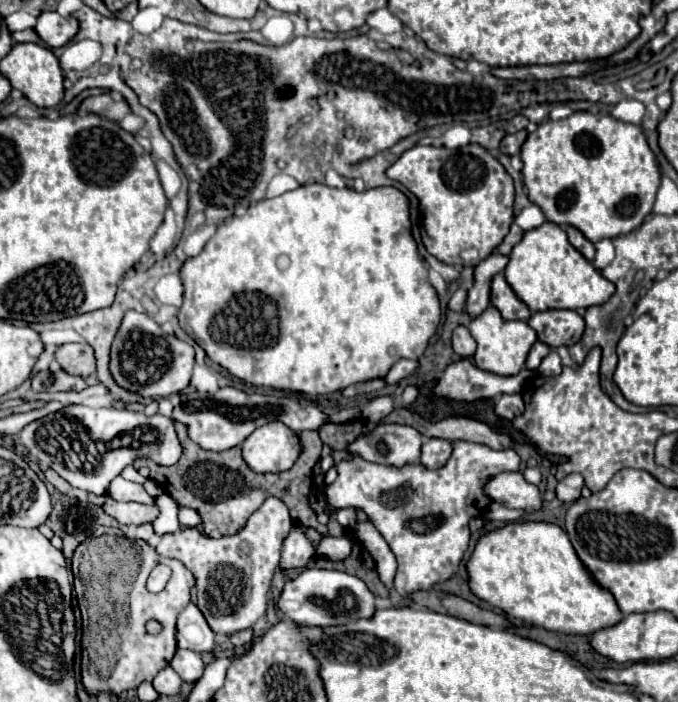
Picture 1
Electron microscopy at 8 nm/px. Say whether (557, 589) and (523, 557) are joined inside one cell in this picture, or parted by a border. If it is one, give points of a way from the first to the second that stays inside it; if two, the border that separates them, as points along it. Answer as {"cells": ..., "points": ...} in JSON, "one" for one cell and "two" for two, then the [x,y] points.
{"cells":"one","points":[[555,587]]}

